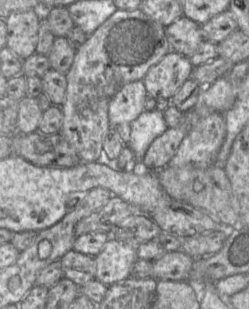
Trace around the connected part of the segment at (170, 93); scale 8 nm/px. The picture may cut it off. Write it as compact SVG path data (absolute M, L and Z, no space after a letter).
M170 51L148 70L142 80L148 96L170 100L191 77L193 70L189 57Z

